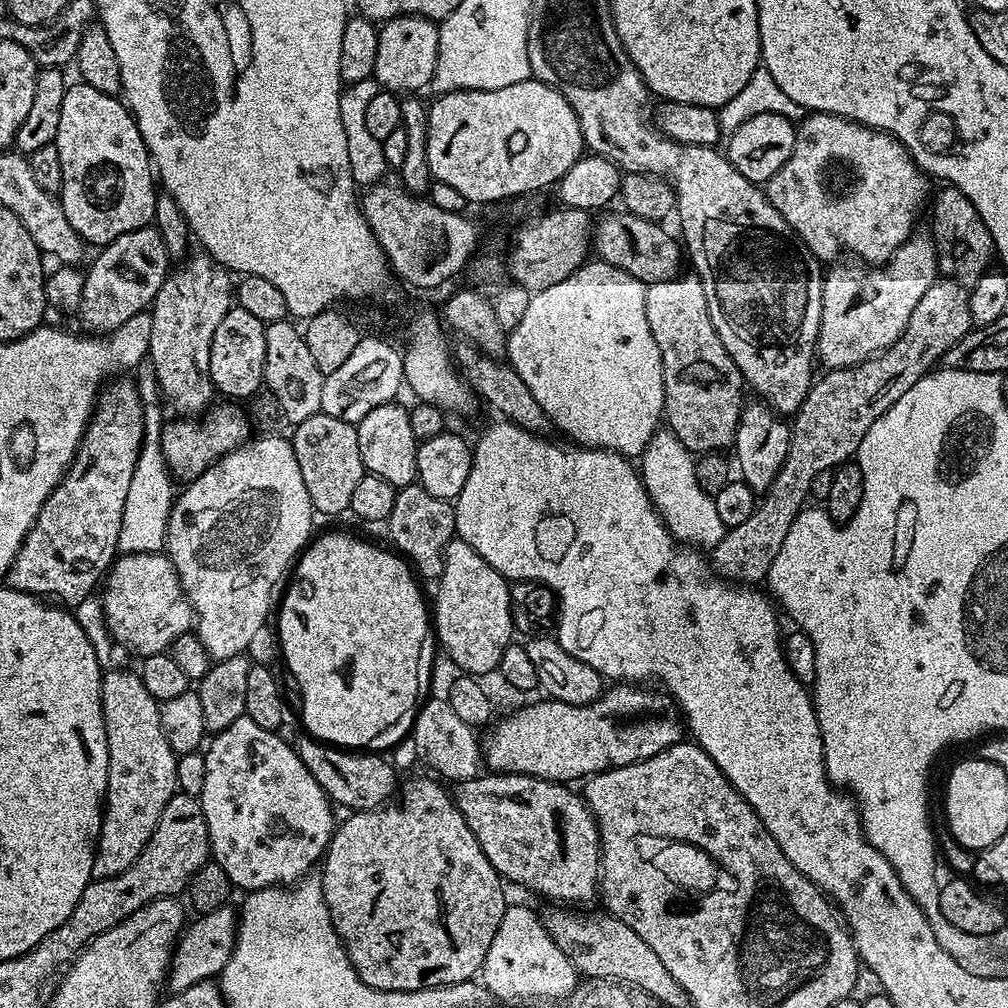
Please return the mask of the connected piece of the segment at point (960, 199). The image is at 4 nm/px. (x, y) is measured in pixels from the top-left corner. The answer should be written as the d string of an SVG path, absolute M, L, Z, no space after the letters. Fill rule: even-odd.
M944 186L931 201L932 229L930 235L938 253L938 272L941 277L960 281L965 286L978 282L980 276L989 271L994 264L994 245L990 238L990 230L986 230L986 222L974 210L974 202L962 194L962 190Z

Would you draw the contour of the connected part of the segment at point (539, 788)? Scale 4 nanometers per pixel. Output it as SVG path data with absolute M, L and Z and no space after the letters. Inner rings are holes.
M505 772L503 774L479 774L472 780L462 780L455 785L454 799L456 808L466 818L466 826L478 838L478 846L482 846L482 854L494 866L494 870L500 873L505 881L513 880L516 884L521 884L524 888L529 888L532 892L537 892L540 896L552 900L548 902L559 902L564 906L580 906L580 903L588 904L598 896L598 881L600 879L600 831L596 829L596 820L592 817L592 812L579 795L571 792L569 785L564 782L554 780L543 780L537 776L523 776L517 772Z

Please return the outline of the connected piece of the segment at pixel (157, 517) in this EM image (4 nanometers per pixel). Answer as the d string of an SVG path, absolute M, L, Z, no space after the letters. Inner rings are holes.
M145 358L134 370L134 379L140 400L144 404L144 441L134 466L134 478L130 478L126 506L122 506L122 530L118 530L118 549L124 554L160 552L165 547L168 539L168 516L174 503L174 491L172 492L174 480L168 471L160 441L166 423L164 417L166 408L162 403L160 388L156 384L154 362Z

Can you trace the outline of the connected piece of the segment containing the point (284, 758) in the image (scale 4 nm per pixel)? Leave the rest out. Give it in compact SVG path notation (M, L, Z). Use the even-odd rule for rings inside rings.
M243 715L227 728L215 733L207 741L204 761L206 762L206 786L202 786L202 794L198 799L202 806L202 814L206 818L206 826L208 827L210 856L215 864L222 866L222 870L226 870L226 878L230 878L233 886L237 889L244 888L243 891L245 893L257 892L260 888L292 886L309 875L315 869L312 868L315 864L317 867L323 861L324 854L328 851L328 844L332 841L332 834L338 827L338 816L332 813L334 811L332 801L324 793L322 786L318 786L318 782L314 782L314 774L310 774L310 770L306 770L302 758L298 758L295 747L291 743L287 744L280 737L280 734L258 726L258 722L254 722L248 716Z

